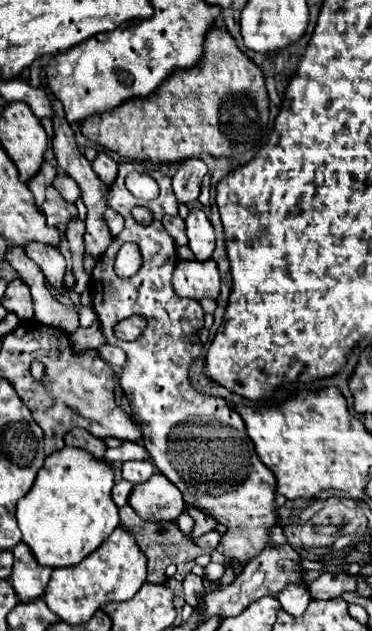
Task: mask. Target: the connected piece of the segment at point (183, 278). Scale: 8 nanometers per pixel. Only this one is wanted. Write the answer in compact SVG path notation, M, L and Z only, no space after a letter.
M180 259L174 275L172 289L180 297L188 299L216 299L220 295L220 273L212 259L208 261L184 261Z

